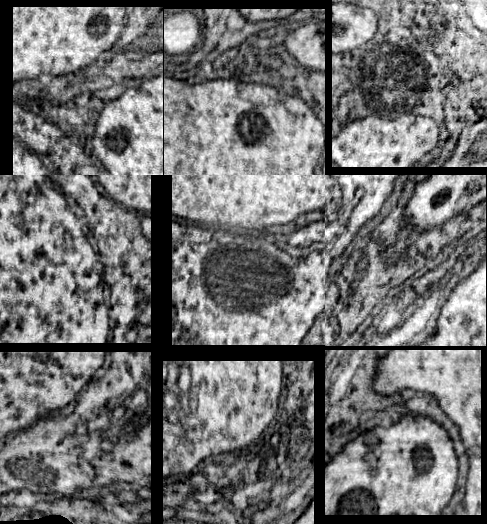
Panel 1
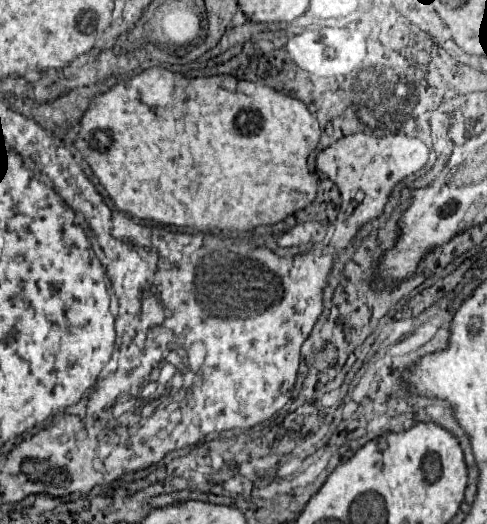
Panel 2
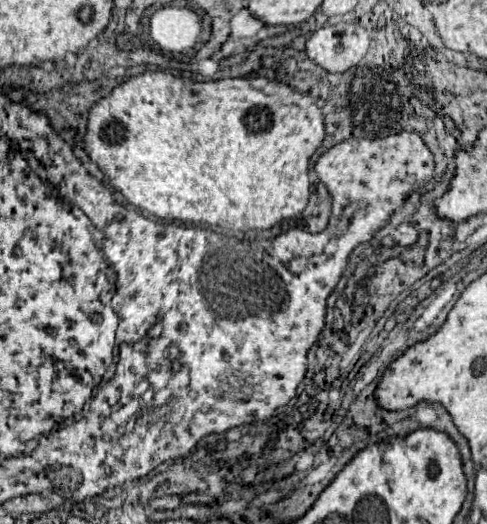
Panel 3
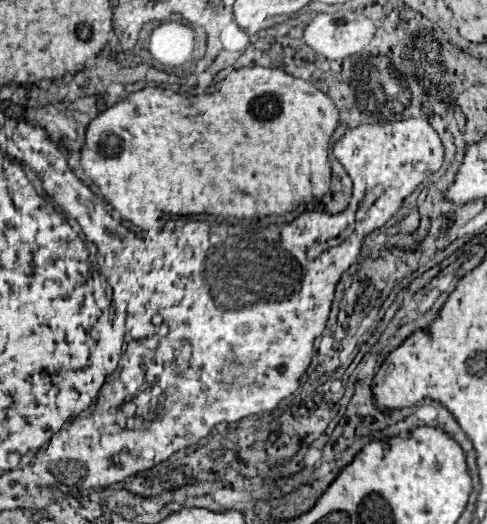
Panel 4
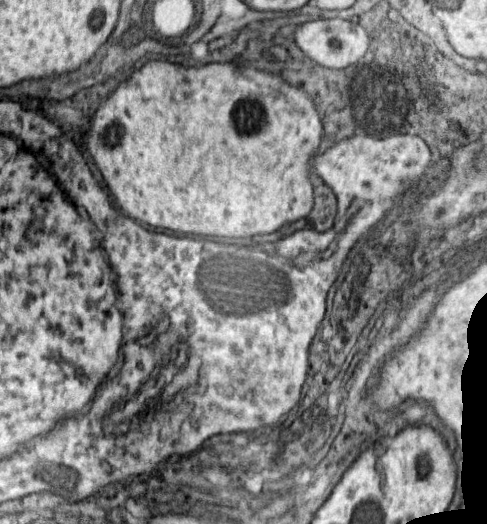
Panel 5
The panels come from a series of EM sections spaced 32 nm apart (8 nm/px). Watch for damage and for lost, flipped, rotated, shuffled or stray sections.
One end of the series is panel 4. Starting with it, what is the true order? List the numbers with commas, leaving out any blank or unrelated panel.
4, 3, 5, 1, 2

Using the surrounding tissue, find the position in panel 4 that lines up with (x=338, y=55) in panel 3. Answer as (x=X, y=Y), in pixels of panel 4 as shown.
(x=337, y=43)

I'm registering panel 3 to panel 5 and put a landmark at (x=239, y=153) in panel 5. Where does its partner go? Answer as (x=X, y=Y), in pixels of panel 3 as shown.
(x=246, y=149)

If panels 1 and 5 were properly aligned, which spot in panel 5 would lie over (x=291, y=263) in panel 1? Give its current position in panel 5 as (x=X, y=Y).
(x=283, y=270)

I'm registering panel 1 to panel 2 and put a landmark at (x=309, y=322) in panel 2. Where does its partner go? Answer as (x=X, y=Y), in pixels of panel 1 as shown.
(x=311, y=314)

